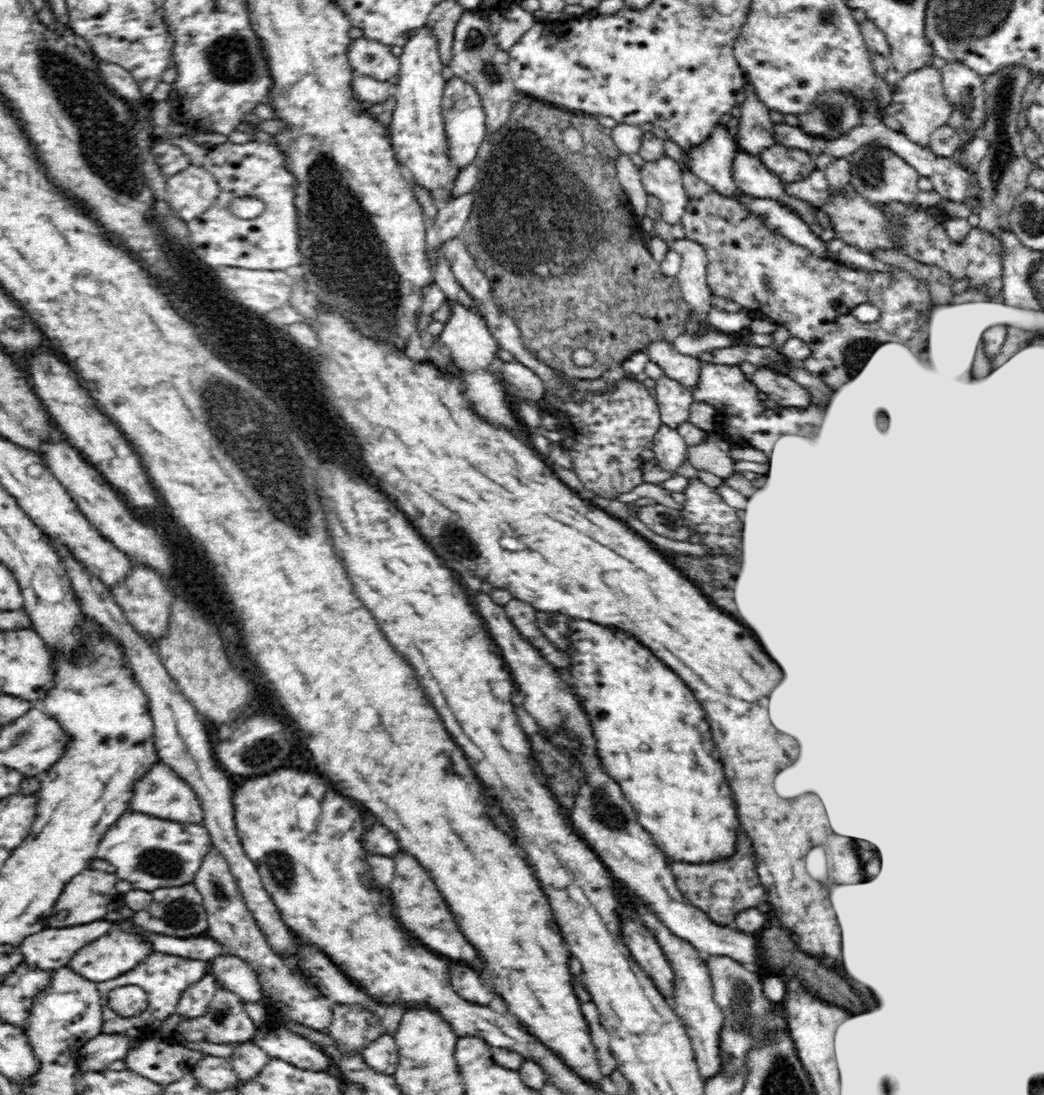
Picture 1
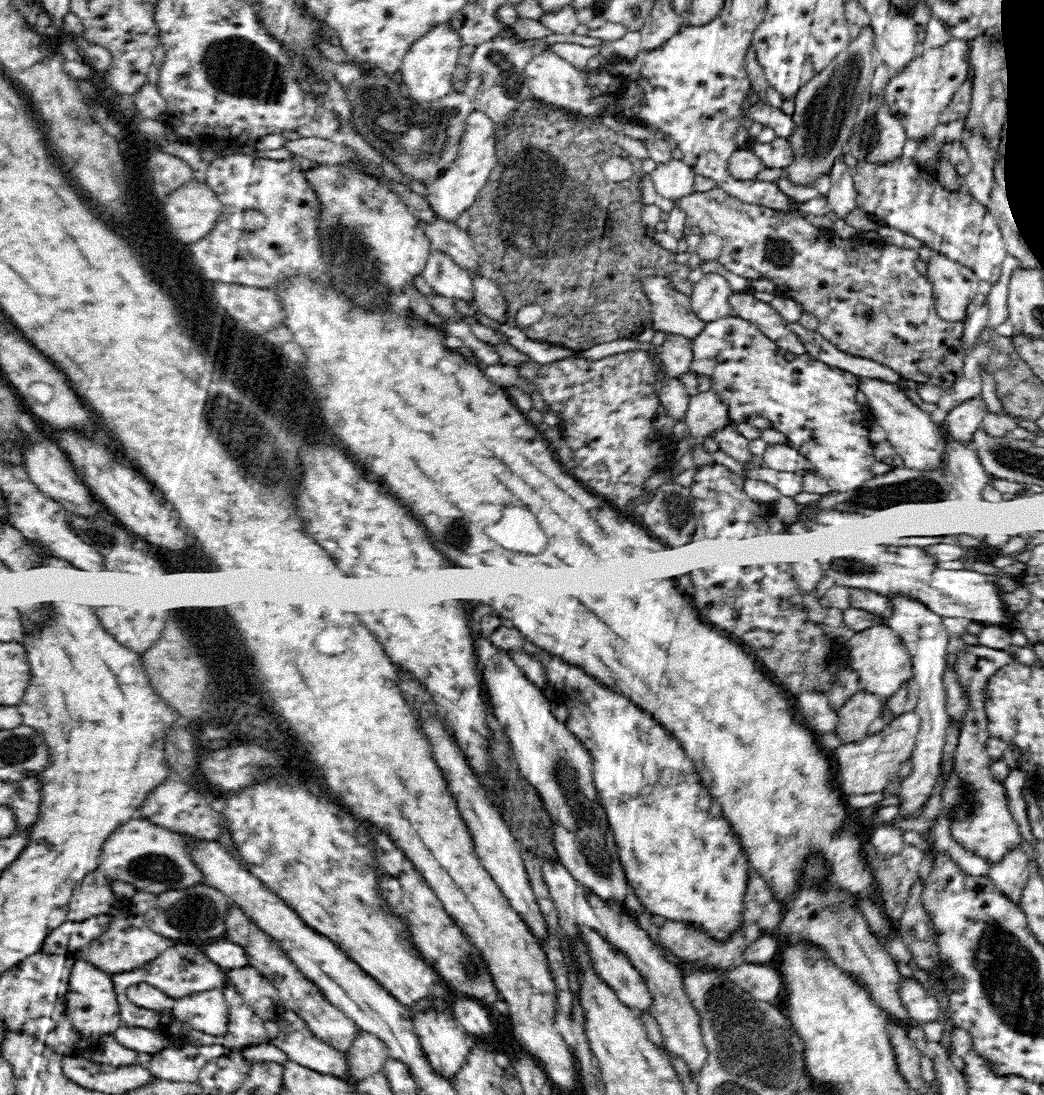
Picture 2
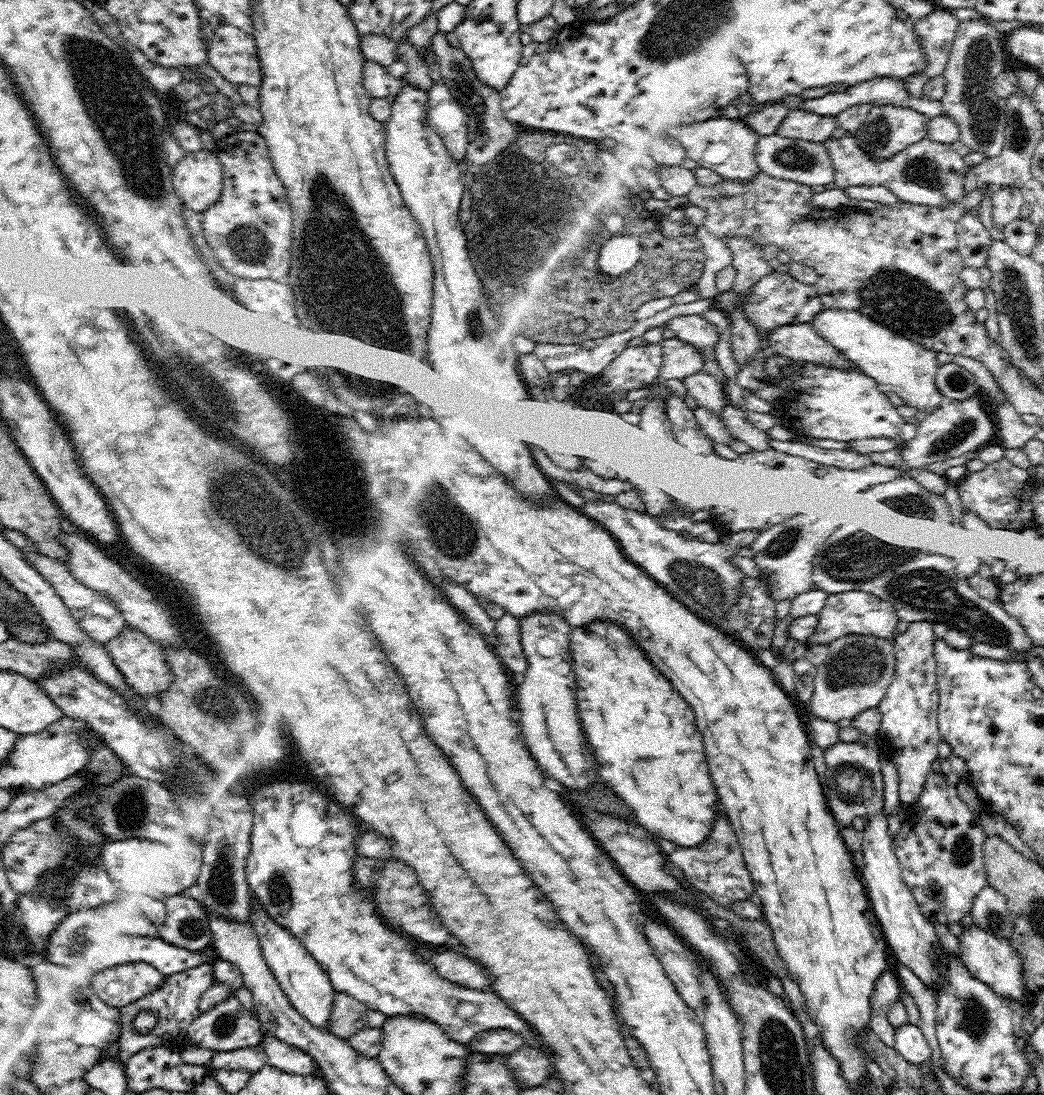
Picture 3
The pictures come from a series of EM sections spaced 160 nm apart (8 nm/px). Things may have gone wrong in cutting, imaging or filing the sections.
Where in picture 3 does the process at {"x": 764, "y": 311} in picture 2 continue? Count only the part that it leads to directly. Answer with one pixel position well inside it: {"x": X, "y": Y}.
{"x": 800, "y": 343}

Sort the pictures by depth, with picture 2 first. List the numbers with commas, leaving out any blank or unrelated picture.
2, 1, 3

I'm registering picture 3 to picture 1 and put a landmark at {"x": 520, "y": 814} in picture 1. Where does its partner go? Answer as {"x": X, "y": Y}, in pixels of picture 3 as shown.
{"x": 513, "y": 815}

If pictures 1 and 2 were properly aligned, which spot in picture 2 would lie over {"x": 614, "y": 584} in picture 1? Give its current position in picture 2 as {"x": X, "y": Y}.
{"x": 606, "y": 606}

